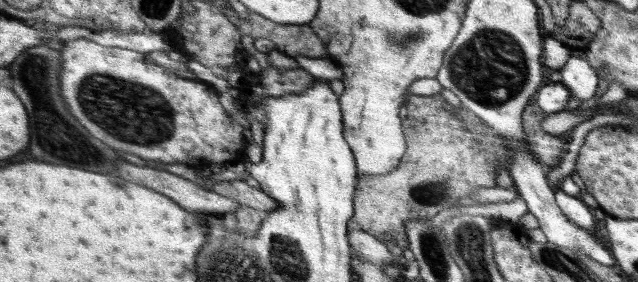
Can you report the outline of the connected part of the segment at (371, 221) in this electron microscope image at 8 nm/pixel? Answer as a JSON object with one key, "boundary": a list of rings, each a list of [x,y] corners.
{"boundary":[[[441,93],[431,96],[409,95],[405,101],[407,117],[404,121],[404,136],[407,150],[399,166],[387,174],[361,174],[356,186],[355,214],[352,225],[378,238],[394,259],[402,260],[403,250],[409,248],[407,224],[409,220],[429,220],[441,210],[457,206],[461,198],[467,197],[476,188],[491,188],[497,185],[496,168],[508,168],[510,148],[504,138],[487,123],[473,125],[458,114],[459,108],[451,106]]]}

